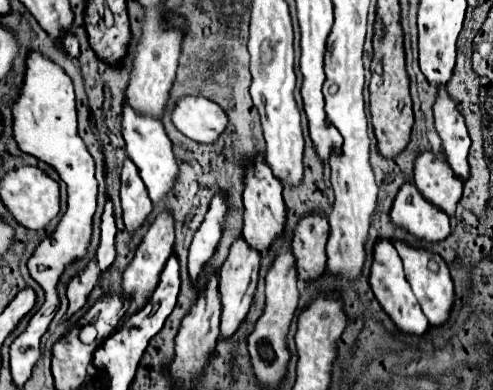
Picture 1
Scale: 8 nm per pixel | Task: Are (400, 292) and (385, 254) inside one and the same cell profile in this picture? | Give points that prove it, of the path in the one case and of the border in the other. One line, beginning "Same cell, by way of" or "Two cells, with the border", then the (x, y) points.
Same cell, by way of (393, 273)

